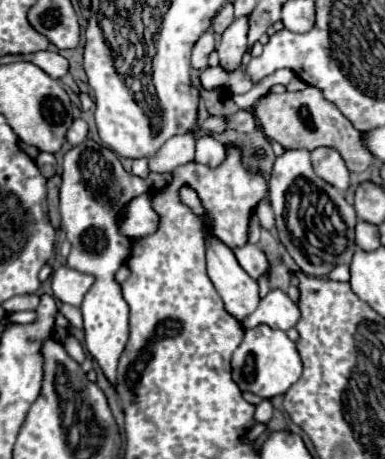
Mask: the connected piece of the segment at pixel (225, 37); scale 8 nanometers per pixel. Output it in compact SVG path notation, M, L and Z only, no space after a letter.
M247 16L235 18L233 24L221 34L219 42L219 60L225 70L235 70L241 64L243 54L247 52L247 30L249 30L249 20Z

